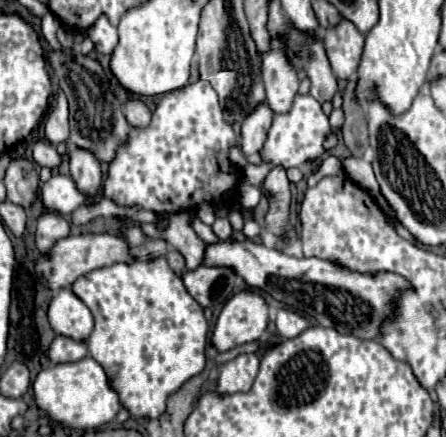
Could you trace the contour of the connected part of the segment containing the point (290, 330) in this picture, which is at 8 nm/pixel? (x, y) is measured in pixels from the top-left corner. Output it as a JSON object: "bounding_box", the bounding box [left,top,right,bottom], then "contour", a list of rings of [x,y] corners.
{"bounding_box":[275,310,309,340],"contour":[[[279,310],[275,324],[277,324],[279,336],[285,338],[285,340],[295,338],[297,334],[301,334],[309,326],[309,322],[301,314],[291,312],[291,310]]]}

